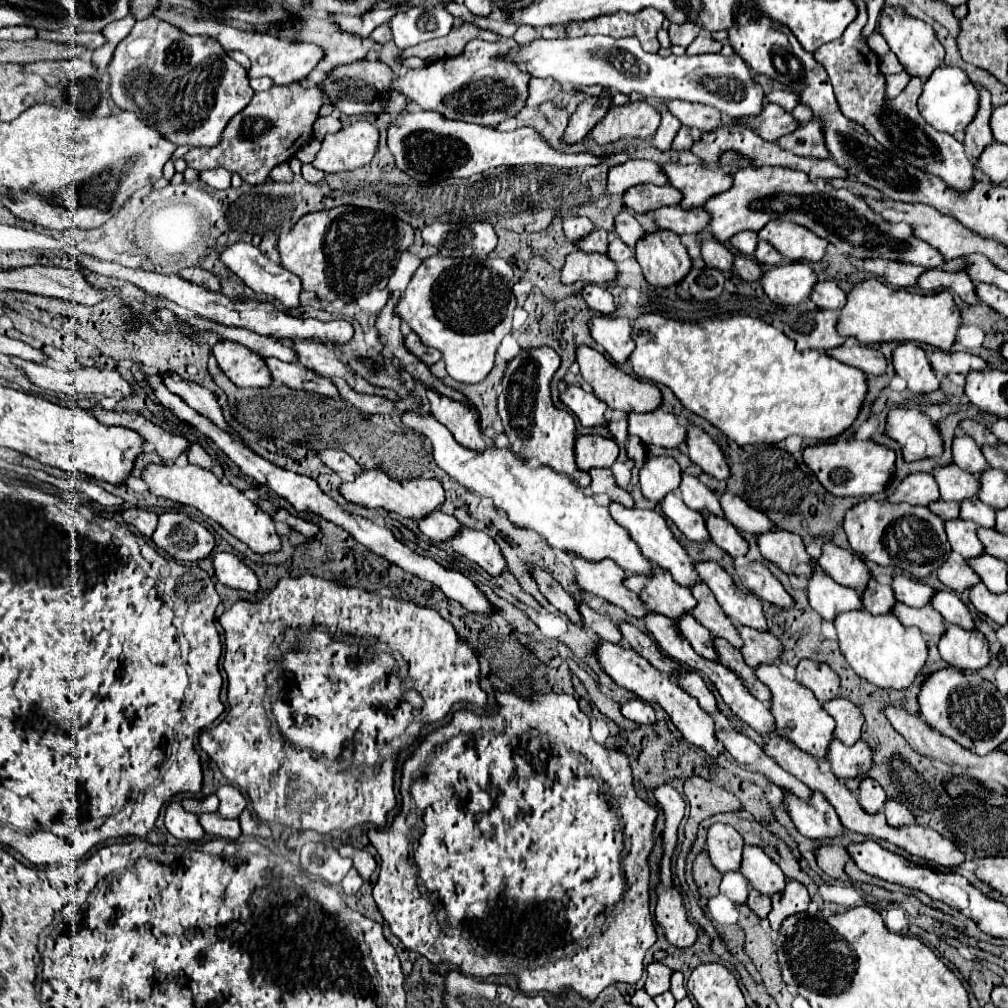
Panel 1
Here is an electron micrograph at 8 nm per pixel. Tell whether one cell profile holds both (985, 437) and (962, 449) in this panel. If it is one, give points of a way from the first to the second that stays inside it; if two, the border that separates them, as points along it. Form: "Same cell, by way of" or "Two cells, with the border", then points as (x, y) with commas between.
Two cells, with the border (961, 433), (970, 436), (970, 439), (973, 439), (981, 447)

